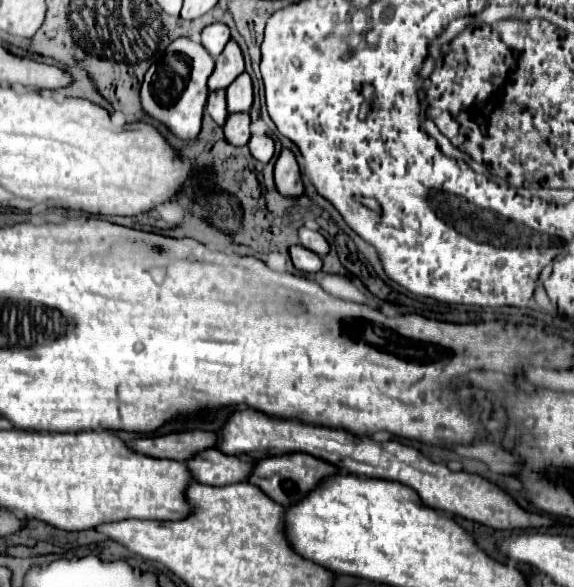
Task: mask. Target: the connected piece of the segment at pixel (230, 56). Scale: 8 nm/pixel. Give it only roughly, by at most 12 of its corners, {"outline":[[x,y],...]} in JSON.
{"outline":[[236,40],[226,44],[208,78],[210,90],[228,88],[244,72]]}

